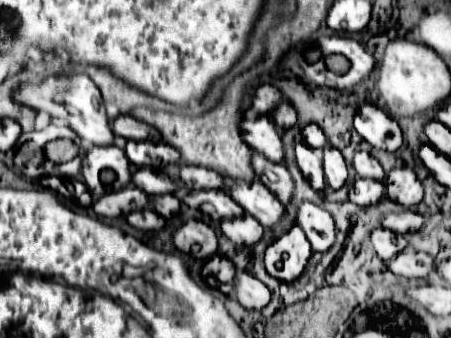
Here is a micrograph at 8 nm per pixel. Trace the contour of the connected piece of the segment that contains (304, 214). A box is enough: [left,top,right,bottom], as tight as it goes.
[298,202,336,252]

